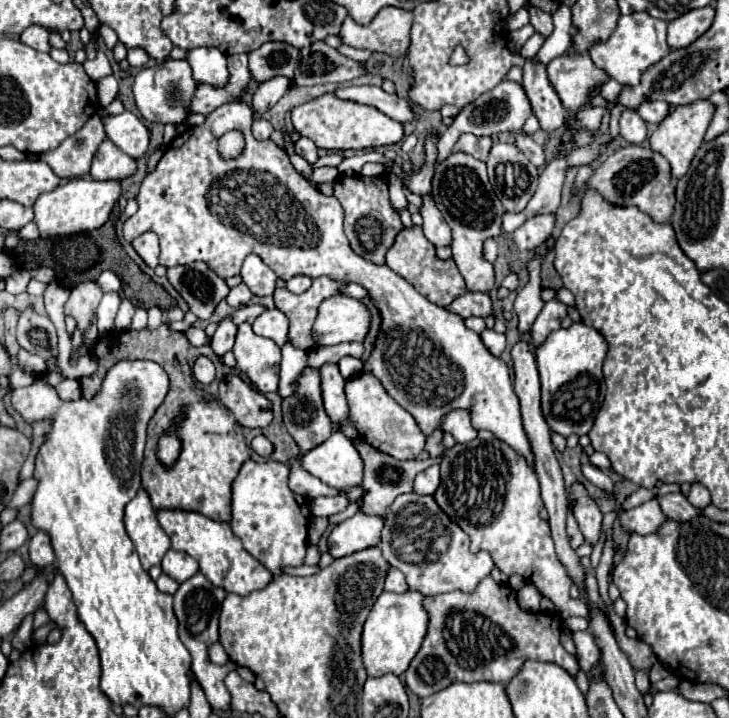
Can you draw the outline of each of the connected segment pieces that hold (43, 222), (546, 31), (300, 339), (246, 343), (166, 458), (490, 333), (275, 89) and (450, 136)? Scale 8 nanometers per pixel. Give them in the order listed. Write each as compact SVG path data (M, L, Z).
M72 178L60 184L52 192L42 194L34 204L34 222L42 236L74 234L84 230L96 230L106 224L114 204L122 196L122 186L118 180L92 180L92 178Z
M528 6L528 12L530 12L530 24L536 28L536 32L542 34L544 38L548 38L552 34L552 30L554 30L552 16L538 10L538 8L530 8L530 6Z
M328 276L314 278L312 286L302 294L292 294L288 288L276 288L274 304L290 320L288 342L294 348L300 348L306 352L316 348L314 338L312 338L312 326L318 314L318 306L326 298L342 294L344 288L346 288L346 282L338 282Z
M240 324L234 344L236 370L244 372L258 392L268 394L278 390L278 370L280 370L280 348L252 332L250 324Z
M174 427L164 432L158 443L157 457L165 466L172 466L178 460L182 450L182 440L170 433L173 430Z
M486 328L482 334L480 334L480 338L482 338L482 342L484 342L484 346L488 348L488 352L492 354L492 356L500 356L502 354L502 350L504 350L504 344L506 344L506 338L504 338L504 334L498 334L498 332L494 332L494 330L490 330L490 328Z
M272 78L272 82L262 82L252 98L252 108L256 114L262 114L270 110L288 90L290 80L288 78Z
M504 80L496 88L480 94L474 102L470 102L468 106L464 106L460 110L460 114L456 116L456 120L446 128L446 132L438 140L438 156L436 156L436 162L440 162L440 160L444 160L444 158L450 156L450 152L452 152L454 144L458 142L460 134L470 132L474 136L492 136L492 134L498 134L498 132L522 132L524 122L532 114L534 114L532 112L532 106L530 106L530 100L528 100L522 84L512 82L512 80Z

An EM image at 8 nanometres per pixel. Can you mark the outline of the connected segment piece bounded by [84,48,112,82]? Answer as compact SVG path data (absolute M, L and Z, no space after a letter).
M98 48L98 54L96 54L94 60L86 60L86 62L84 62L84 70L86 70L86 74L88 74L94 82L98 82L100 78L112 74L110 62L108 62L106 54L104 54L100 48Z

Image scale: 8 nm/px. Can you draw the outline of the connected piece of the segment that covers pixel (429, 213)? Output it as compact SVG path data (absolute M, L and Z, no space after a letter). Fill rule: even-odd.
M424 196L424 206L420 208L420 214L424 218L424 234L428 242L432 242L436 248L450 246L452 244L452 232L448 224L444 222L440 210L436 210L436 204L430 196Z

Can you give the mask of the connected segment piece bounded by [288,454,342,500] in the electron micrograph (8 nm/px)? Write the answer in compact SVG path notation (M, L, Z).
M300 454L290 464L290 480L288 480L288 486L290 486L292 492L296 492L296 494L300 494L300 496L304 496L308 500L318 498L318 496L338 496L338 494L342 494L336 488L330 488L324 482L320 482L310 472L306 472L302 468L302 456Z

